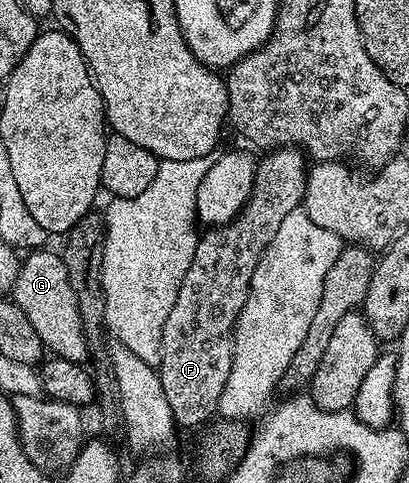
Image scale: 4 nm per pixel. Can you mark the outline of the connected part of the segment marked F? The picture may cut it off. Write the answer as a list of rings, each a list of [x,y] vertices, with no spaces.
[[[281,147],[262,157],[257,161],[251,195],[237,216],[224,227],[206,228],[198,236],[191,267],[175,295],[175,307],[163,323],[159,372],[178,426],[204,426],[218,412],[227,375],[231,375],[233,330],[249,298],[255,267],[283,219],[302,208],[305,199],[307,157],[300,148]]]

